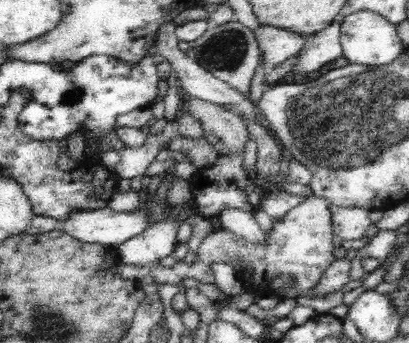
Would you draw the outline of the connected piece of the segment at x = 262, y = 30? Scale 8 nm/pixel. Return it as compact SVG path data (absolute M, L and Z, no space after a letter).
M260 25L254 29L254 34L266 70L272 70L296 55L306 43L305 36L271 25Z

